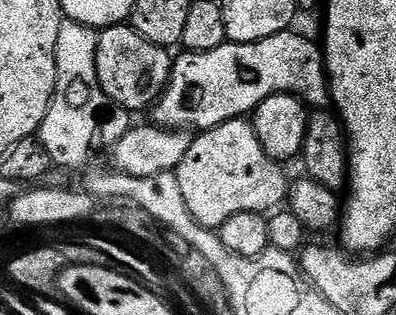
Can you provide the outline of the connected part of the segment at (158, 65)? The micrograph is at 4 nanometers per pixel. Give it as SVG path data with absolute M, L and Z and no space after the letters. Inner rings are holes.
M127 23L115 24L98 35L96 69L98 82L108 97L129 114L147 113L160 99L172 73L173 53L154 42L142 38Z

